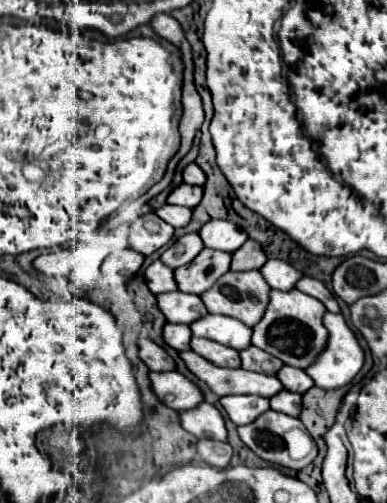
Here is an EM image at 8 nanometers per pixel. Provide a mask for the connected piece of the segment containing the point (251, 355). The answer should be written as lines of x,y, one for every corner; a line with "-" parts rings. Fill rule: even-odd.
250,346
250,348
242,350
240,358
242,358
242,368
252,370
252,372
262,372
262,374
276,376
278,370
282,368
282,360
270,356
268,352
262,352
256,346

